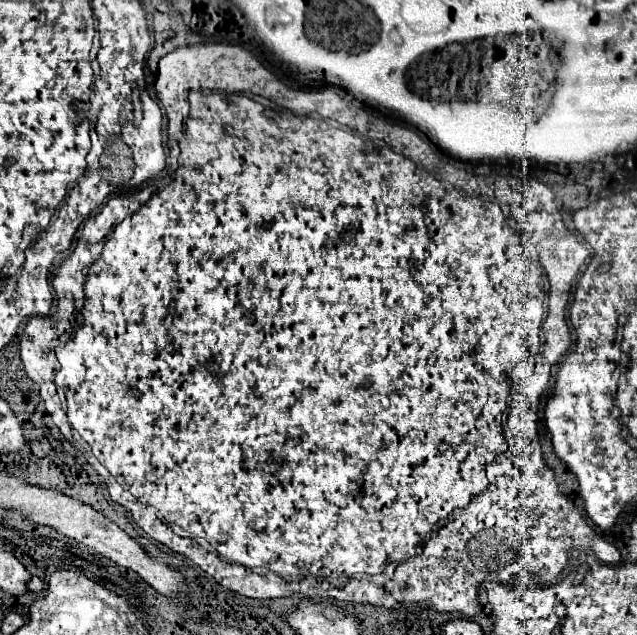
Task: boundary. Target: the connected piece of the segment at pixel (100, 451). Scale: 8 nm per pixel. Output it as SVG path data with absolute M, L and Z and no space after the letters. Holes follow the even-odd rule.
M198 43L191 45L191 47L181 47L181 49L175 49L173 53L165 55L165 57L159 61L159 73L157 73L157 79L155 79L155 93L157 93L157 99L159 99L159 101L163 103L163 107L165 107L165 113L167 113L167 119L169 119L169 137L171 137L171 139L179 139L179 137L181 137L181 133L183 133L183 119L185 119L187 113L189 113L187 123L185 123L185 135L183 135L183 139L179 141L179 147L181 147L179 169L175 171L175 179L173 179L163 191L155 193L139 211L135 211L133 215L129 215L129 217L127 217L125 221L121 221L117 227L115 227L117 221L115 217L112 216L111 198L99 214L90 217L83 222L81 235L75 250L65 259L65 261L63 261L63 263L61 263L61 267L55 271L53 287L55 287L57 301L59 301L59 303L57 303L57 309L63 311L63 313L73 313L75 309L81 309L81 307L83 307L81 313L77 313L77 317L75 317L75 327L73 327L73 331L71 331L67 343L63 343L61 347L57 347L57 351L55 351L53 345L51 345L51 347L43 347L43 339L59 339L59 336L63 331L60 327L65 327L64 323L55 315L39 317L40 321L39 319L37 320L37 327L36 320L34 320L34 327L33 323L32 327L26 327L23 335L21 335L21 339L19 339L21 361L23 361L23 365L25 365L27 375L39 385L41 397L43 397L43 401L45 401L47 413L53 417L55 425L61 429L61 433L65 435L65 439L70 441L72 445L84 454L87 462L102 477L107 487L109 484L109 493L111 493L111 497L113 497L119 505L123 505L123 507L127 507L127 509L131 511L135 523L137 523L149 537L153 537L155 541L159 541L159 543L171 547L173 551L179 551L182 555L187 555L195 565L199 565L203 571L207 571L217 583L221 583L223 587L227 587L227 589L231 589L231 591L237 591L237 593L241 593L241 595L245 595L245 597L255 597L255 599L277 599L277 597L289 597L289 595L301 593L301 595L306 595L308 598L333 598L338 601L371 604L385 607L385 609L397 609L397 611L399 611L399 609L411 609L412 612L415 612L419 611L418 609L423 610L424 607L433 607L433 609L439 611L439 613L461 613L461 615L465 615L465 617L475 617L475 615L479 615L479 613L483 611L483 607L481 607L481 603L479 603L479 587L481 587L481 583L491 581L491 583L501 583L501 585L505 585L505 583L509 583L509 579L513 579L513 577L517 577L517 575L523 575L523 585L529 585L529 583L535 583L535 573L539 573L539 571L543 571L545 575L551 573L551 579L555 579L555 577L561 575L561 571L565 569L569 551L579 549L579 547L587 547L587 549L593 551L593 547L595 547L597 541L599 541L599 559L601 559L603 563L607 563L607 565L619 563L619 559L621 559L619 549L617 549L615 545L607 543L603 537L599 537L599 535L595 533L595 529L587 523L587 519L579 513L579 509L577 509L565 495L561 495L561 491L557 489L557 483L555 483L555 479L553 479L553 471L545 465L545 461L542 457L537 427L527 427L527 423L537 423L539 403L541 403L543 395L550 390L552 365L559 362L561 357L567 353L569 345L571 345L571 331L569 331L569 325L567 325L567 321L565 321L565 309L567 309L567 303L569 303L569 293L571 293L574 285L573 283L579 275L579 269L581 269L581 265L583 265L587 257L589 257L589 251L587 251L587 247L583 245L583 241L563 225L561 213L559 213L559 209L557 209L557 205L555 205L555 199L553 199L553 191L551 191L545 183L541 183L541 181L537 181L537 179L517 179L517 177L507 177L507 179L503 179L503 181L501 181L503 185L497 185L494 190L493 180L495 180L495 174L480 176L469 173L465 169L456 167L451 162L439 159L438 153L434 149L435 169L433 169L433 167L427 169L423 163L417 165L417 163L411 159L407 159L407 157L395 153L391 147L377 147L371 139L357 137L357 135L353 135L353 133L349 133L349 131L335 129L335 127L327 125L325 121L311 119L311 117L306 117L308 115L297 115L297 113L295 113L295 101L297 101L297 93L295 93L295 91L313 93L313 91L323 91L323 89L329 89L329 91L333 91L337 97L340 97L332 86L324 86L317 89L290 88L282 83L264 65L261 65L259 60L254 55L251 55L246 48L235 43ZM277 85L279 85L279 91L281 91L281 87L291 89L291 109L287 109L287 107L283 107L283 109L289 110L294 115L267 109L267 107L263 107L261 103L253 101L253 99L247 97L247 95L233 95L233 93L252 93L265 97L265 99L271 99L271 101L275 103ZM500 205L509 205L511 208L511 217L516 221L512 221L513 227L508 225L506 221L506 217L509 213L505 213L504 215ZM114 227L115 233L113 233L113 237L109 237L107 243L105 243L105 247L103 247L105 239L110 236ZM389 581L391 581L392 584L390 590L382 586L377 586L385 585L385 583L389 583Z

